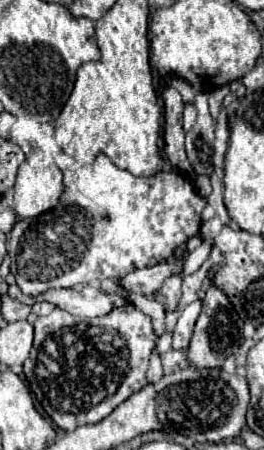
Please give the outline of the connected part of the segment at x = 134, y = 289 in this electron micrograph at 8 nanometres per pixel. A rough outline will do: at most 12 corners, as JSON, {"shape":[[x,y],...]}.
{"shape":[[184,259],[160,261],[118,279],[128,293],[154,295]]}

